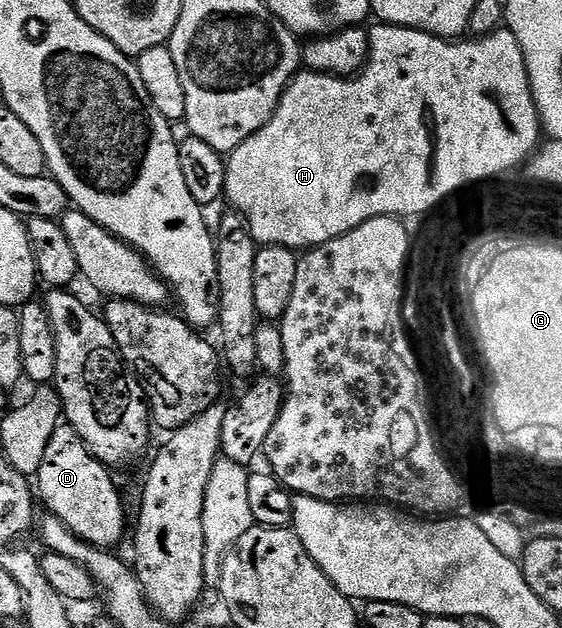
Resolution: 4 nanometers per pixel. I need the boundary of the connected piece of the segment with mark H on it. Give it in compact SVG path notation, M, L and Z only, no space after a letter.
M376 22L373 25L373 28L367 29L368 62L355 76L345 78L307 70L297 72L282 94L270 122L266 122L262 130L246 138L242 146L227 153L224 196L232 203L229 205L248 223L250 234L255 238L257 245L273 244L293 250L307 250L362 226L362 222L370 218L409 218L408 216L420 216L423 212L431 213L440 203L440 196L452 191L457 184L497 172L520 160L532 147L536 133L542 129L540 115L532 97L524 55L518 46L518 38L514 38L512 32L497 30L483 38L457 38L449 42L441 36L432 36L428 32L419 32L413 28L399 28L396 24Z

